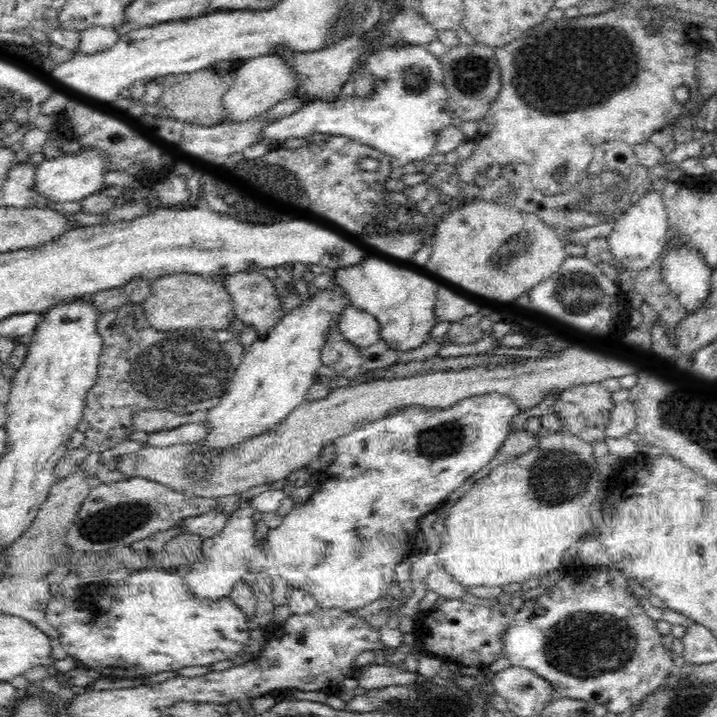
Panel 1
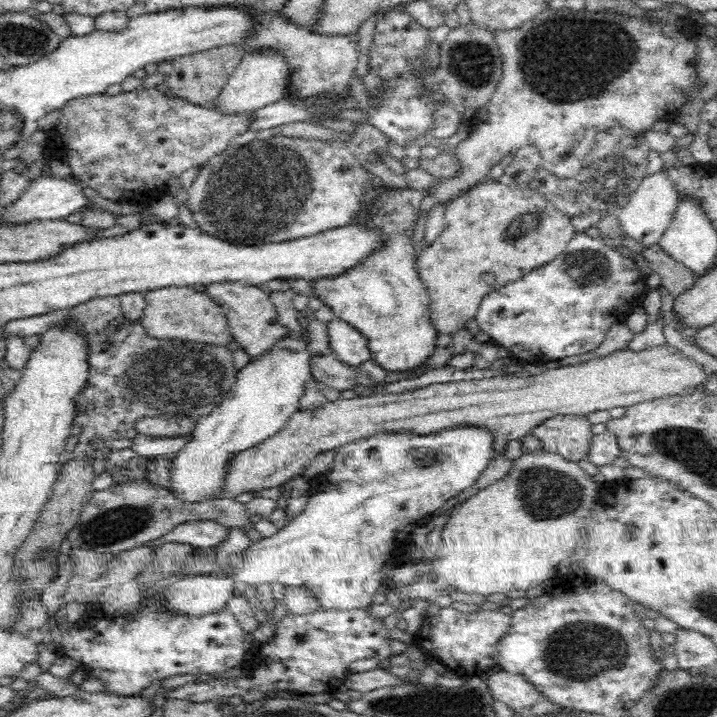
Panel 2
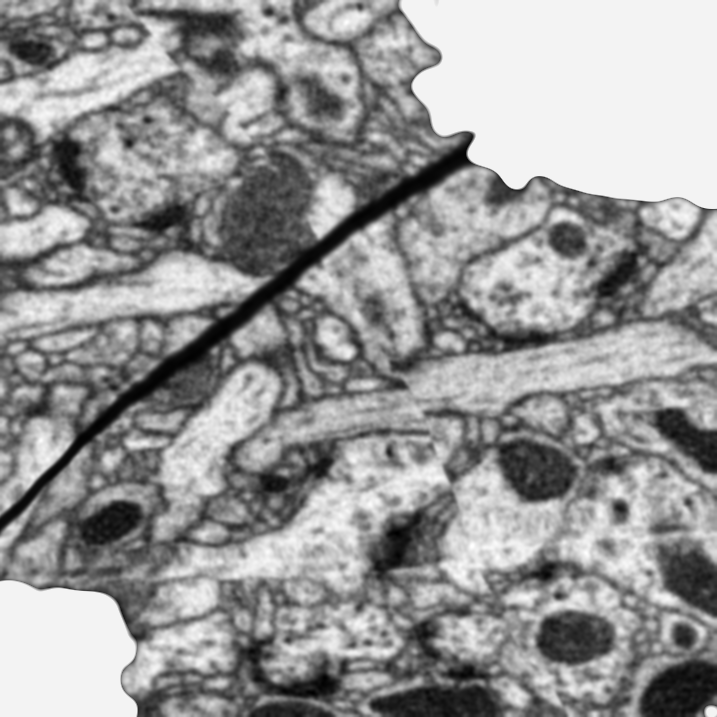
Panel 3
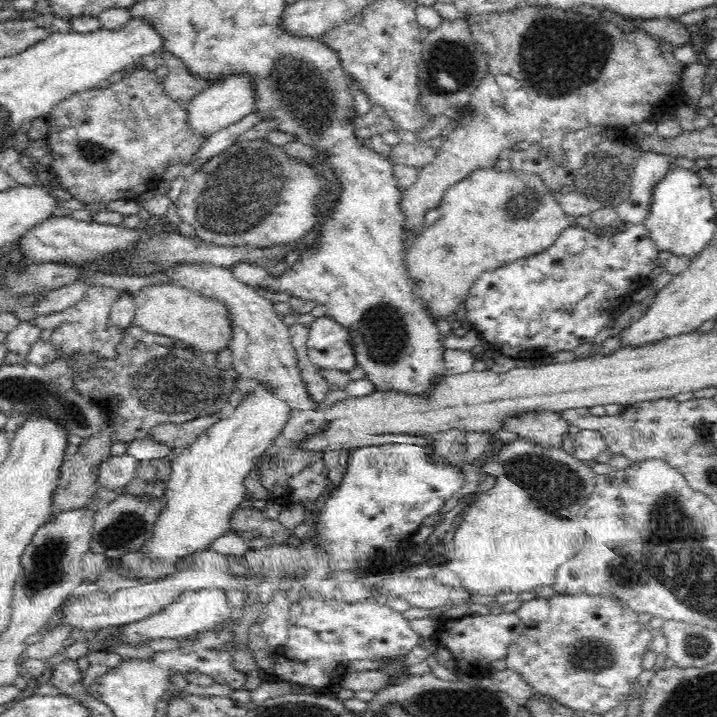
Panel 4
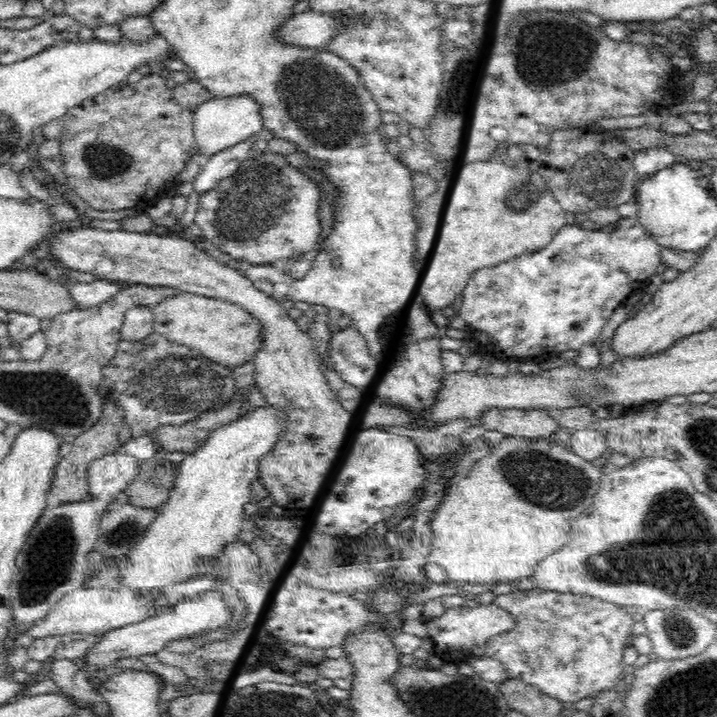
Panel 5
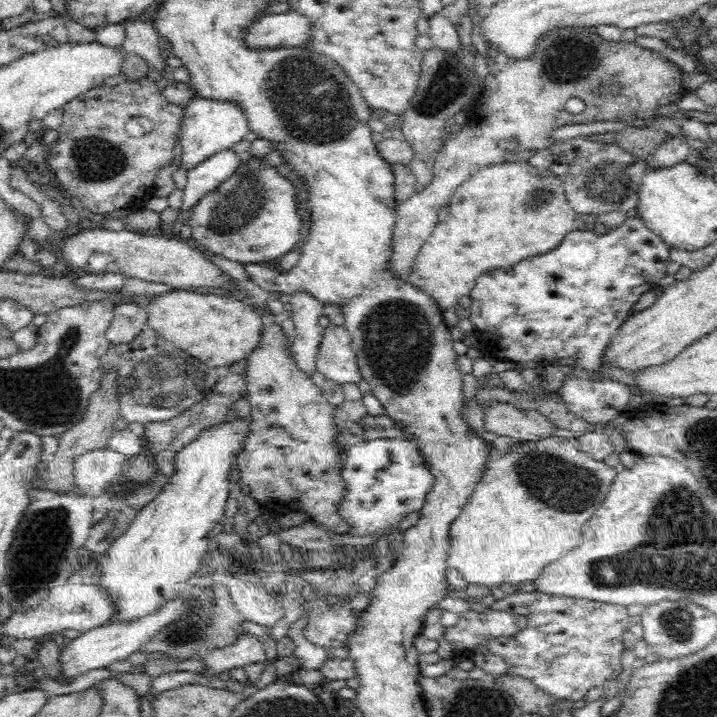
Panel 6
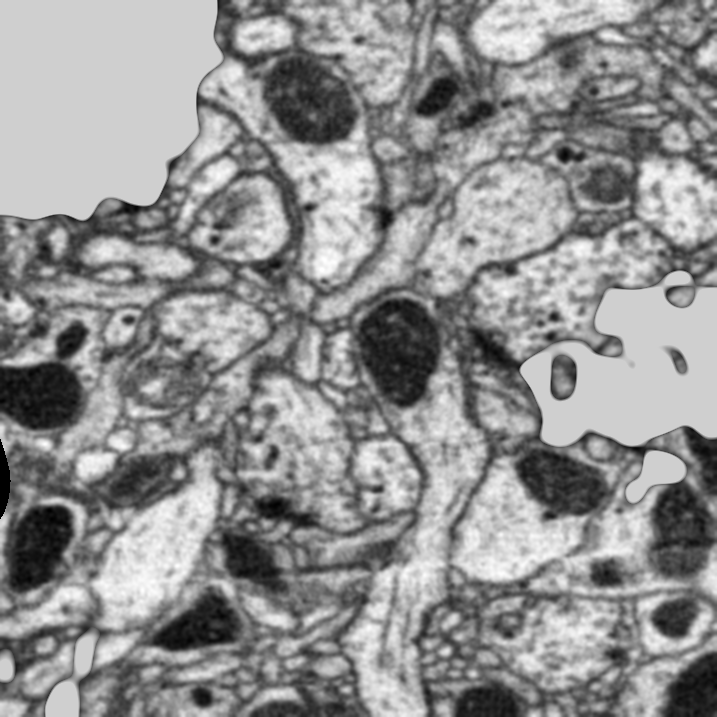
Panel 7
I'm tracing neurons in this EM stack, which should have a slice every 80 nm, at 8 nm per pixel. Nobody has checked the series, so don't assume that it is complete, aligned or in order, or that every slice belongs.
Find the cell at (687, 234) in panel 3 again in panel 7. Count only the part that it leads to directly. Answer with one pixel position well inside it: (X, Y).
(682, 200)

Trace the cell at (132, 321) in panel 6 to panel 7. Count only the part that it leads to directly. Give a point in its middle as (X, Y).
(121, 330)

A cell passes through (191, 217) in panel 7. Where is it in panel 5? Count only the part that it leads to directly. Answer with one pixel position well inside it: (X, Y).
(221, 166)

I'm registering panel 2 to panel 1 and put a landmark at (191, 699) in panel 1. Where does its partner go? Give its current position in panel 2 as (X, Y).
(189, 704)

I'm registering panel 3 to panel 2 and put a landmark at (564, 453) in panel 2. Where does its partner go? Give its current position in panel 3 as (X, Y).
(550, 433)

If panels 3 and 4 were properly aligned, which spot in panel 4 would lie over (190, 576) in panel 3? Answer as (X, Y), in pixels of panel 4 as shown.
(202, 583)

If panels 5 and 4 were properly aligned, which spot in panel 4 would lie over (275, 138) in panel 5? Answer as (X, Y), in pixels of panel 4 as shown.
(259, 131)

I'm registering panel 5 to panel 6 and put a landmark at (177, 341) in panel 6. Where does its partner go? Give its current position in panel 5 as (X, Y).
(188, 345)

